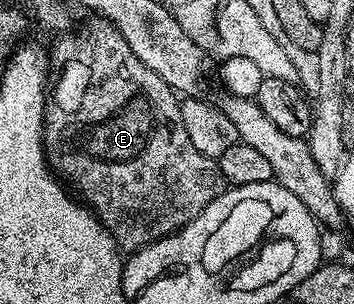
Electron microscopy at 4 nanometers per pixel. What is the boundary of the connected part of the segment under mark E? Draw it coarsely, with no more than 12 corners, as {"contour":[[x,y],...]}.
{"contour":[[93,19],[58,43],[49,168],[118,250],[225,192],[181,101]]}

